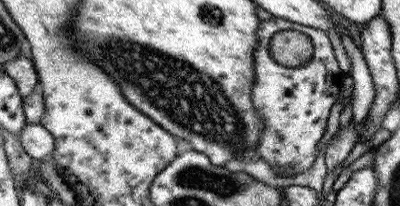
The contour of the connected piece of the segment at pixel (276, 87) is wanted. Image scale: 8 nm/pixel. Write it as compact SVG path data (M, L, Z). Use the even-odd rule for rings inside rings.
M275 17L273 20L261 20L257 29L251 100L265 126L259 132L255 152L257 157L269 164L277 176L289 178L307 172L315 162L315 146L325 132L325 124L330 108L335 104L343 73L337 66L329 38L322 31L316 30L317 28ZM283 30L301 32L307 36L312 47L307 63L299 67L284 67L269 56L268 49L273 34Z

